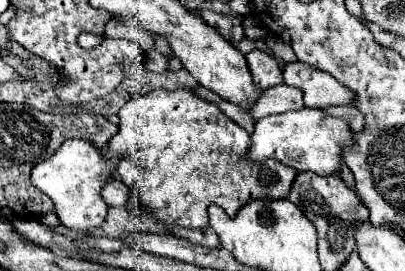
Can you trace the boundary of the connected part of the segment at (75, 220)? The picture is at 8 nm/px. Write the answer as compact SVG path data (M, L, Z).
M69 140L63 142L55 156L33 168L31 184L51 198L63 228L77 234L93 234L105 222L107 204L101 198L101 186L113 174L113 168L115 162L105 160L105 156L95 150L95 146L81 140Z

